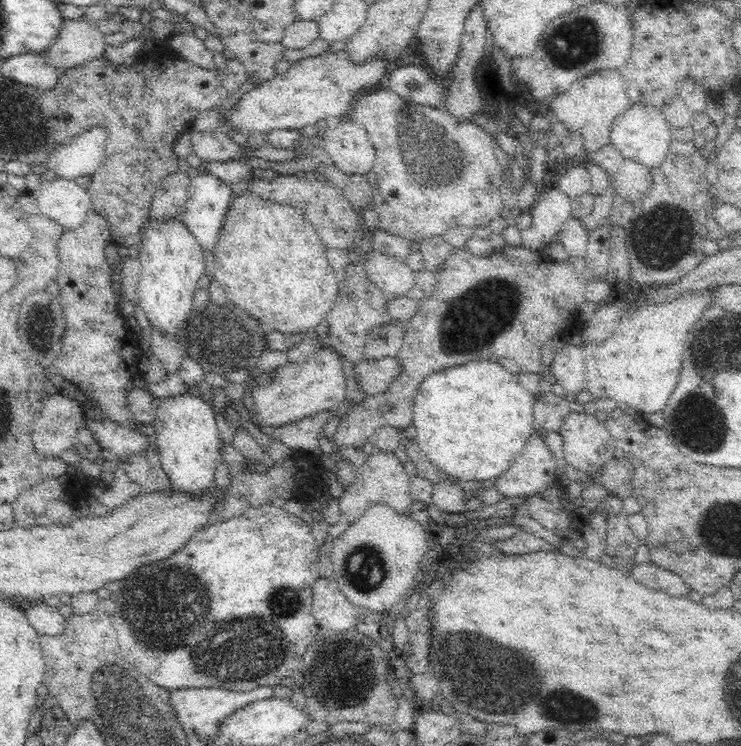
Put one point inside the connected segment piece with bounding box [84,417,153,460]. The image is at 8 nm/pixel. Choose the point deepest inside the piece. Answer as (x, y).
(122, 440)

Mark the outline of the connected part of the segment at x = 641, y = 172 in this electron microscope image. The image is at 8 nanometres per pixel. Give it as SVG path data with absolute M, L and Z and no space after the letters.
M624 159L614 174L614 190L634 204L646 193L652 182L652 170L646 165L632 159Z

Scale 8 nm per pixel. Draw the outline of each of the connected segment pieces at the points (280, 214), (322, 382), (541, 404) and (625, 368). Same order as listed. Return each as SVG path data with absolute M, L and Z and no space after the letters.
M244 190L242 194L231 196L224 215L220 234L213 248L216 261L214 278L220 283L230 302L252 312L252 316L264 322L269 330L299 338L323 325L324 317L338 298L339 281L325 251L325 244L302 211L291 205L272 203Z
M332 347L316 350L310 358L299 363L287 362L276 368L277 374L268 384L252 392L251 421L261 426L282 426L317 412L338 408L345 400L345 376L340 354Z
M544 393L536 399L533 406L533 415L535 416L536 429L542 431L544 434L547 432L559 432L565 416L571 411L569 406L570 398L559 398L552 393Z
M717 286L680 294L678 298L664 302L664 304L648 304L628 311L618 322L614 332L606 341L600 343L582 342L580 348L585 362L585 389L592 393L592 401L595 399L608 398L619 404L628 404L628 407L638 408L640 412L663 412L676 382L678 372L682 370L682 354L685 343L690 337L694 324L701 320L702 312L712 308L715 300Z

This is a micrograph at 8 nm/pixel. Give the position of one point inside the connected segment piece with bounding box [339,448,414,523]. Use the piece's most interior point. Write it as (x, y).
(381, 478)

